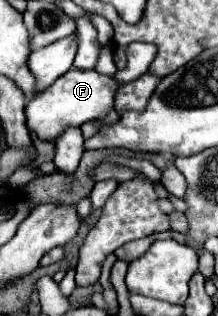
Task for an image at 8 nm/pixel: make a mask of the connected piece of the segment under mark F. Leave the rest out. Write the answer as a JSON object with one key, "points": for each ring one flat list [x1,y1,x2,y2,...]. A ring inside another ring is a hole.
{"points":[[70,69,58,81,54,81,48,89,36,95,26,105,28,129,38,135,38,139,58,137,68,127,80,127,86,121,104,119,108,111,114,109,114,95,120,89,120,83,114,77,100,75,96,71,78,71]]}

